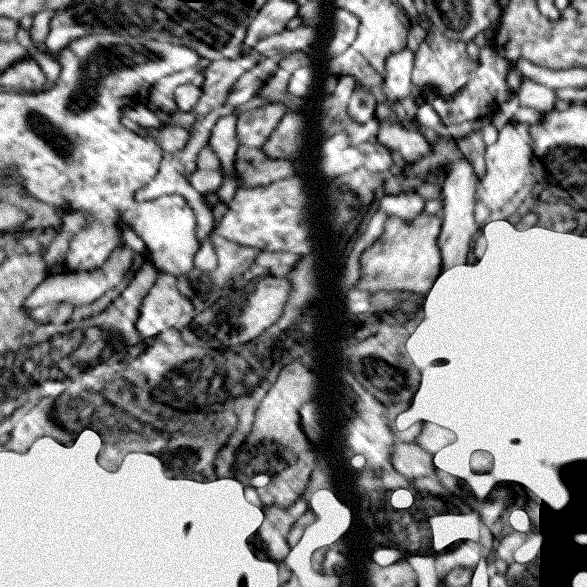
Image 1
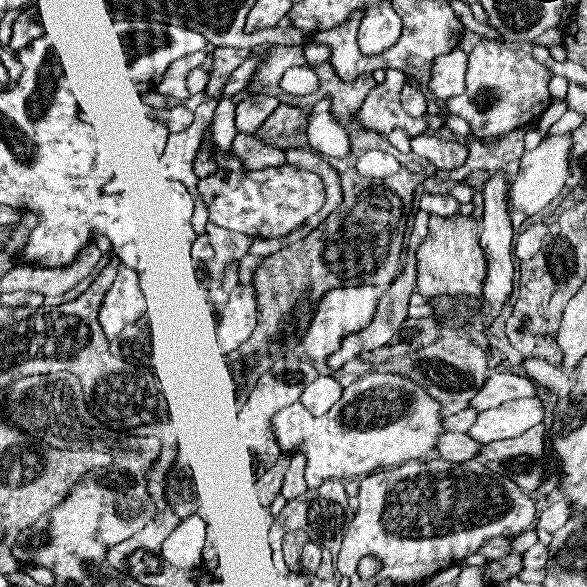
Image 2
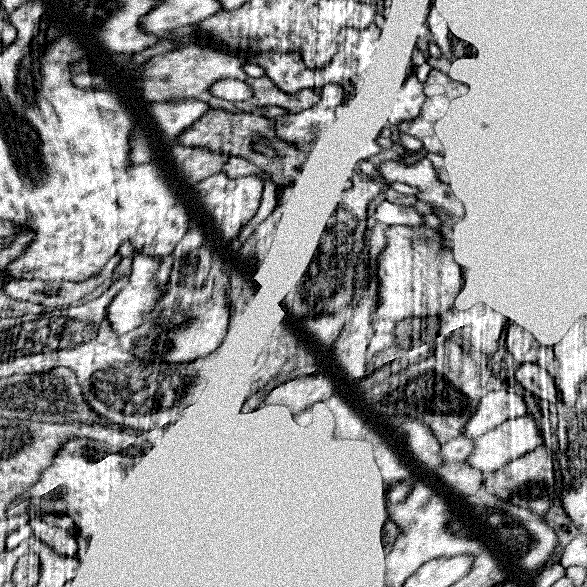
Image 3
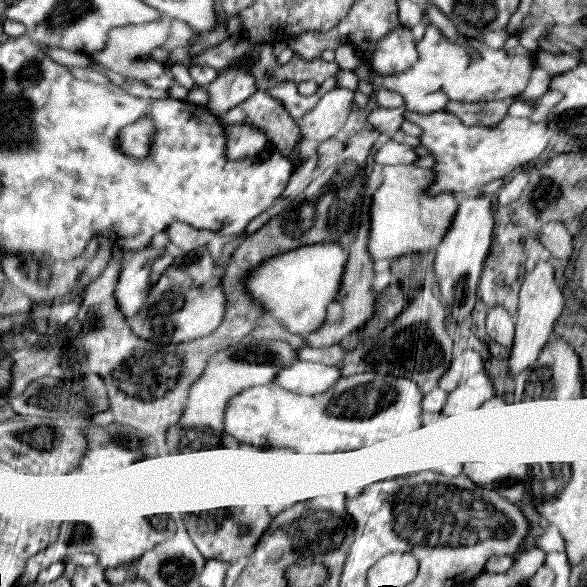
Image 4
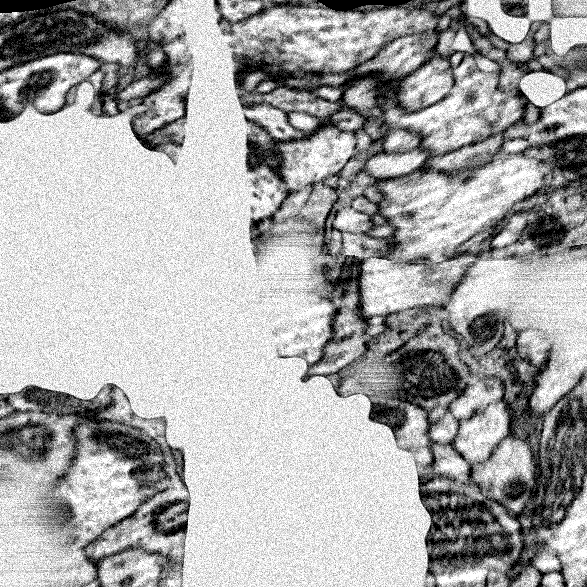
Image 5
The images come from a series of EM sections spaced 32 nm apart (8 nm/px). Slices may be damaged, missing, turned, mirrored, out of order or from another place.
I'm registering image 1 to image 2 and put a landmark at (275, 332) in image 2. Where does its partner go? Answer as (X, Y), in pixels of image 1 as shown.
(302, 321)

